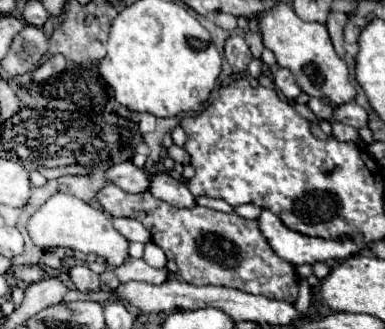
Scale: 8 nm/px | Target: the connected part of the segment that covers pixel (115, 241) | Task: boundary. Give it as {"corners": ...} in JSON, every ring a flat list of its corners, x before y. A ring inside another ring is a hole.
{"corners":[[55,193,51,199,47,199,47,203,41,205,39,211,33,213,27,221,27,233,41,251,53,247,67,247,85,255,95,253,103,257,109,265,121,265,129,257,129,243,121,239,121,235,117,235,111,217,105,215,105,211,101,211,99,207,93,207,69,193]]}

